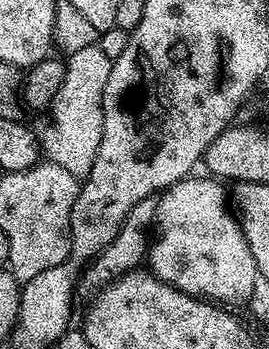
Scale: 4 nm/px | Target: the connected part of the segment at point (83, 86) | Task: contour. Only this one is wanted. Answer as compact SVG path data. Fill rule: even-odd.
M98 45L67 56L64 64L66 77L62 81L62 89L58 89L58 97L54 97L52 102L52 120L45 125L44 132L41 130L38 135L38 143L47 162L62 165L62 169L66 169L66 173L70 173L78 181L83 181L90 173L98 145L102 141L102 93L110 77L112 60L106 57L106 53L102 53Z

